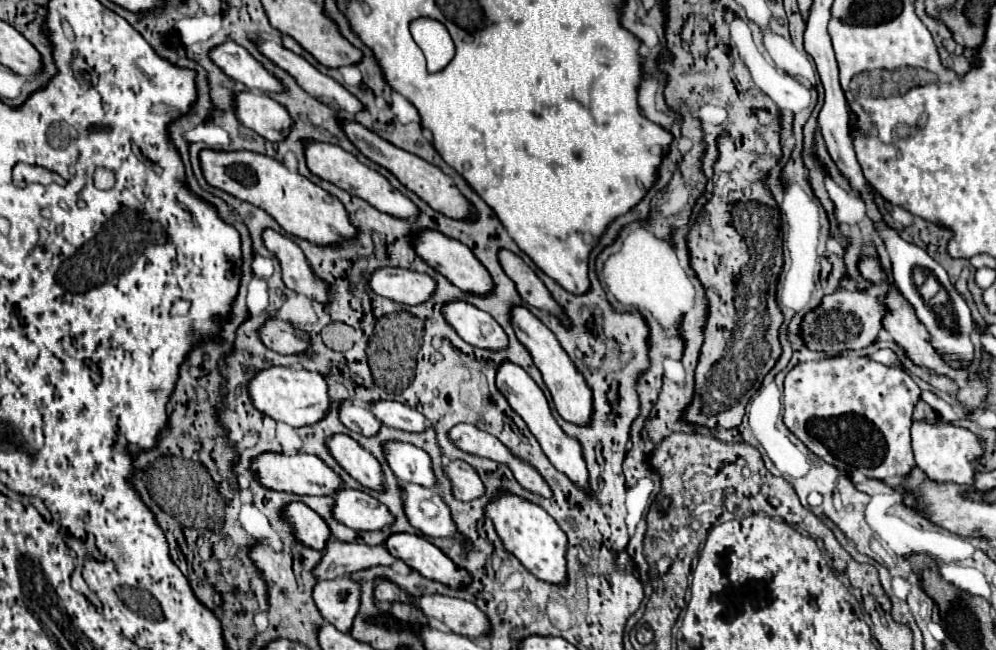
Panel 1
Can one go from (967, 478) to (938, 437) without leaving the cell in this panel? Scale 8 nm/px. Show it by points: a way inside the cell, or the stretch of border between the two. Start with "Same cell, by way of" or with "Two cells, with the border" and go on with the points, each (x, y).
Same cell, by way of (946, 457)

